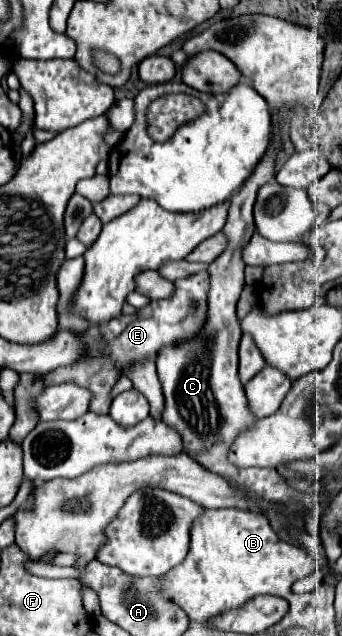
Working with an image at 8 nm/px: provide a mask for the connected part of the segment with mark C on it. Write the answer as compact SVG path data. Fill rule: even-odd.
M271 139L271 149L267 149L267 157L255 165L255 173L251 179L243 183L243 189L231 197L231 209L227 223L223 227L223 235L227 237L227 249L215 259L215 263L209 265L209 291L207 291L207 325L205 333L199 333L195 341L187 341L187 345L167 345L163 353L159 353L157 359L157 375L163 387L165 397L165 409L163 409L163 421L175 427L183 443L189 451L189 455L207 467L209 471L227 477L233 485L241 487L249 495L259 495L269 501L291 501L301 499L307 507L315 505L315 495L299 495L287 483L279 477L275 469L237 469L227 461L227 449L235 441L237 433L249 429L255 423L255 417L251 415L245 399L245 389L237 375L237 349L241 339L241 325L235 313L237 299L243 289L243 259L241 251L249 243L251 235L255 233L255 221L253 221L253 203L257 197L257 189L275 177L275 163L279 155L279 139Z

